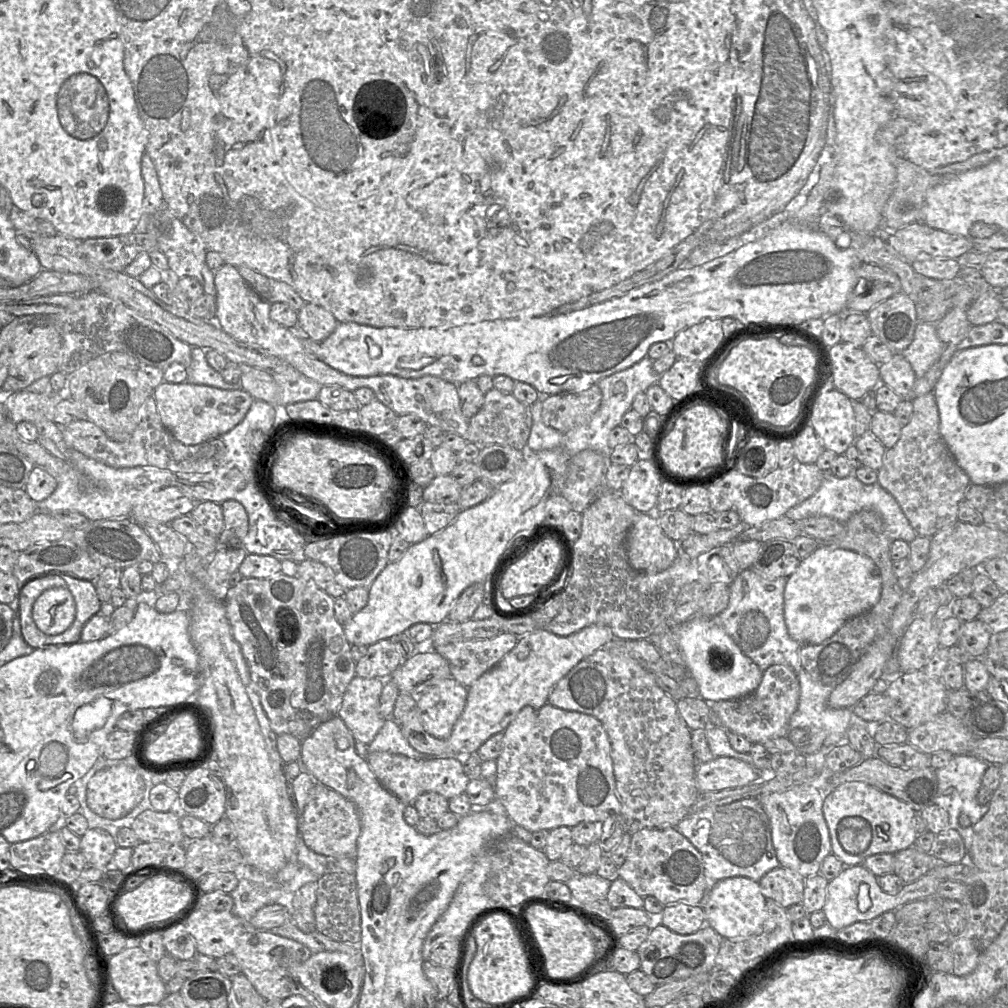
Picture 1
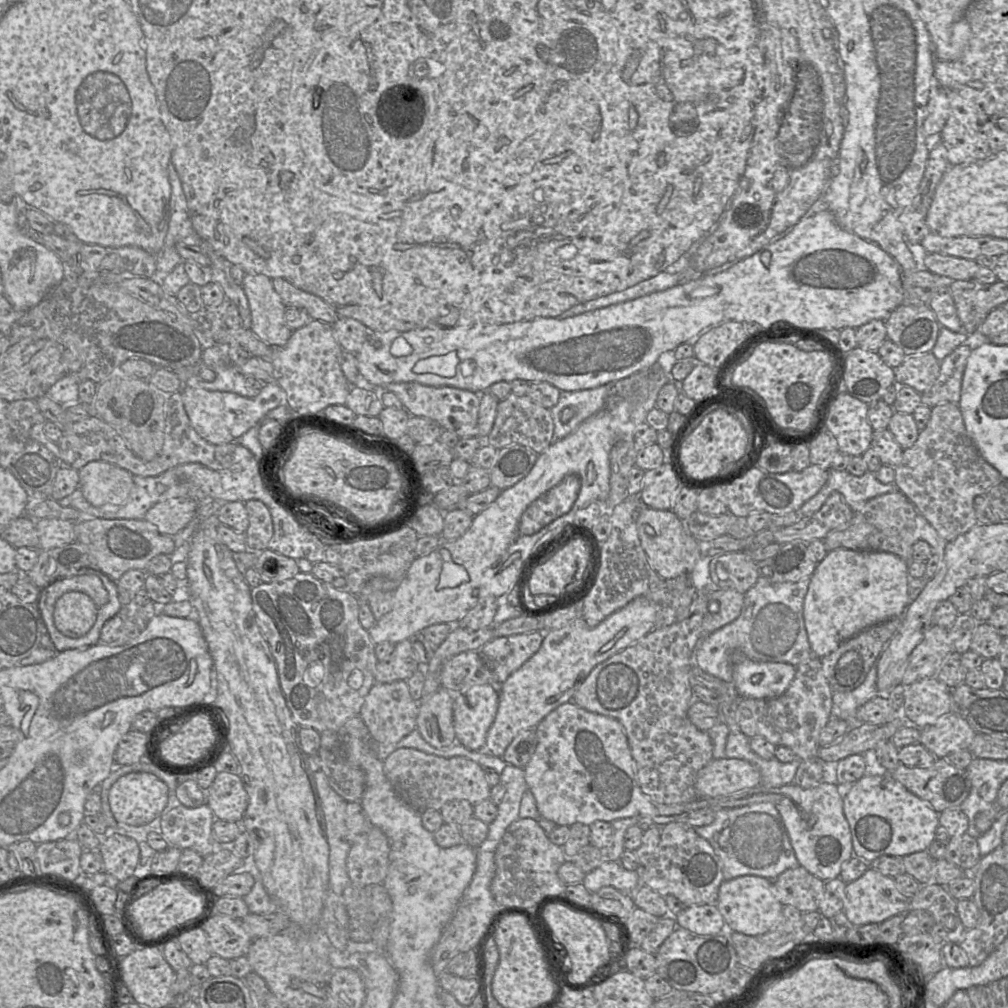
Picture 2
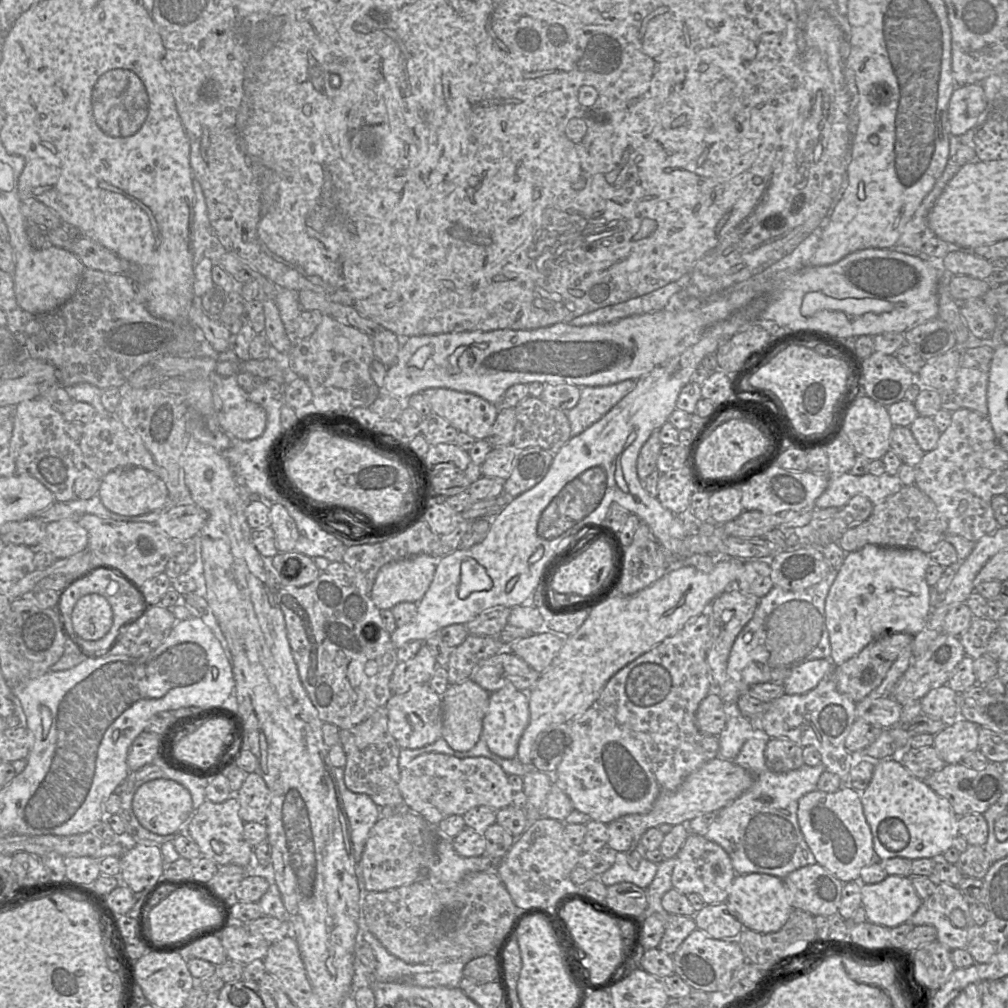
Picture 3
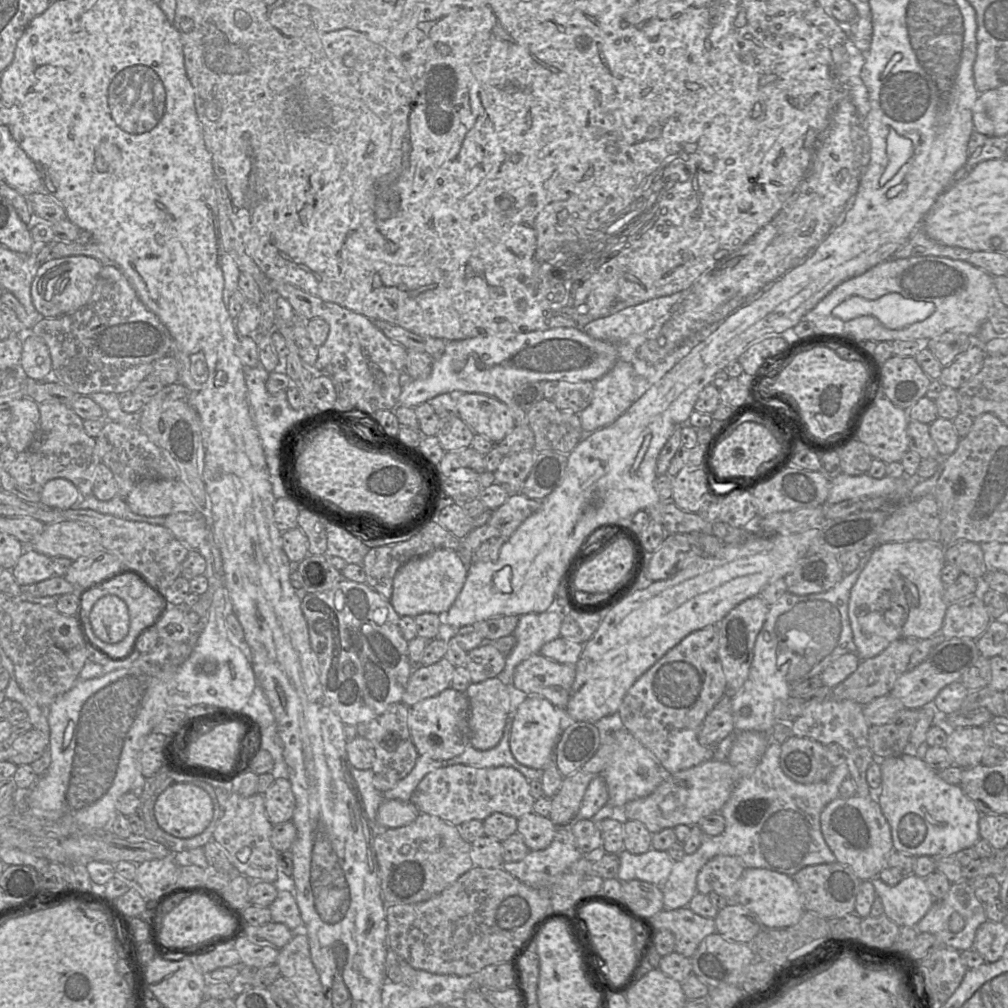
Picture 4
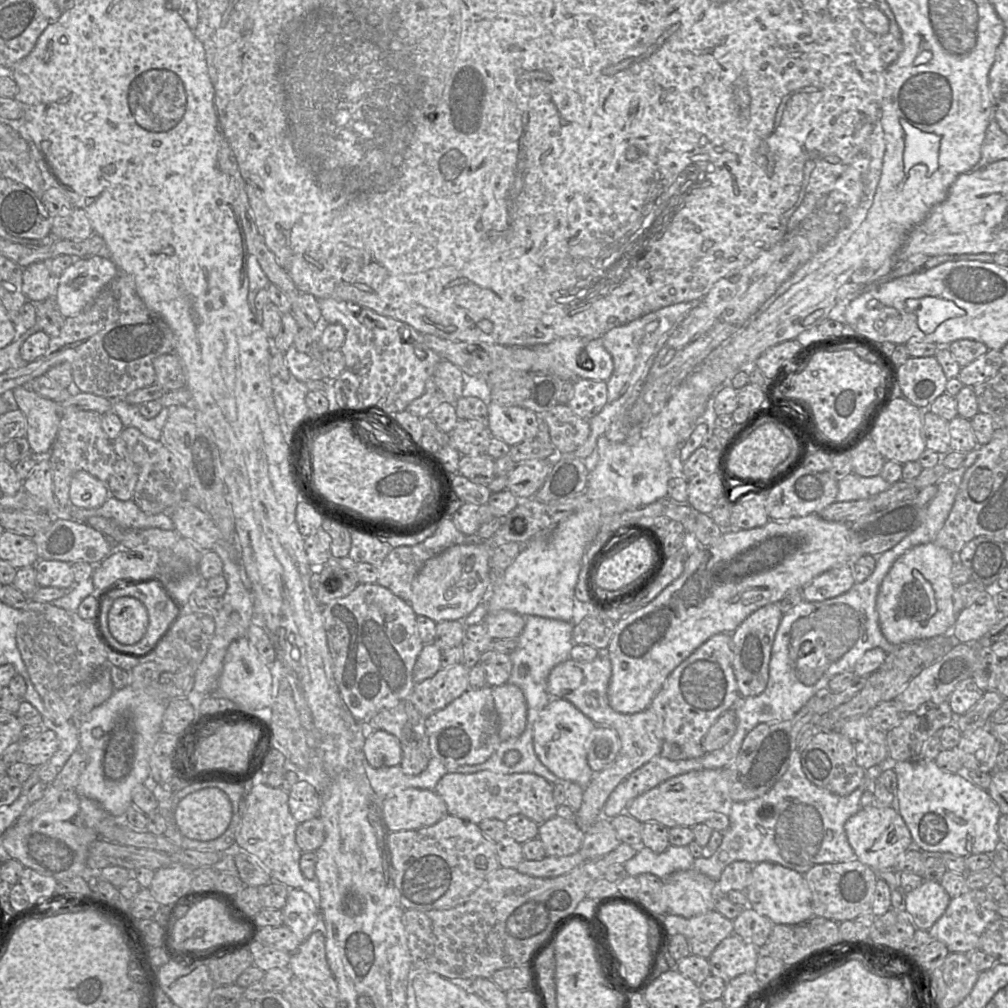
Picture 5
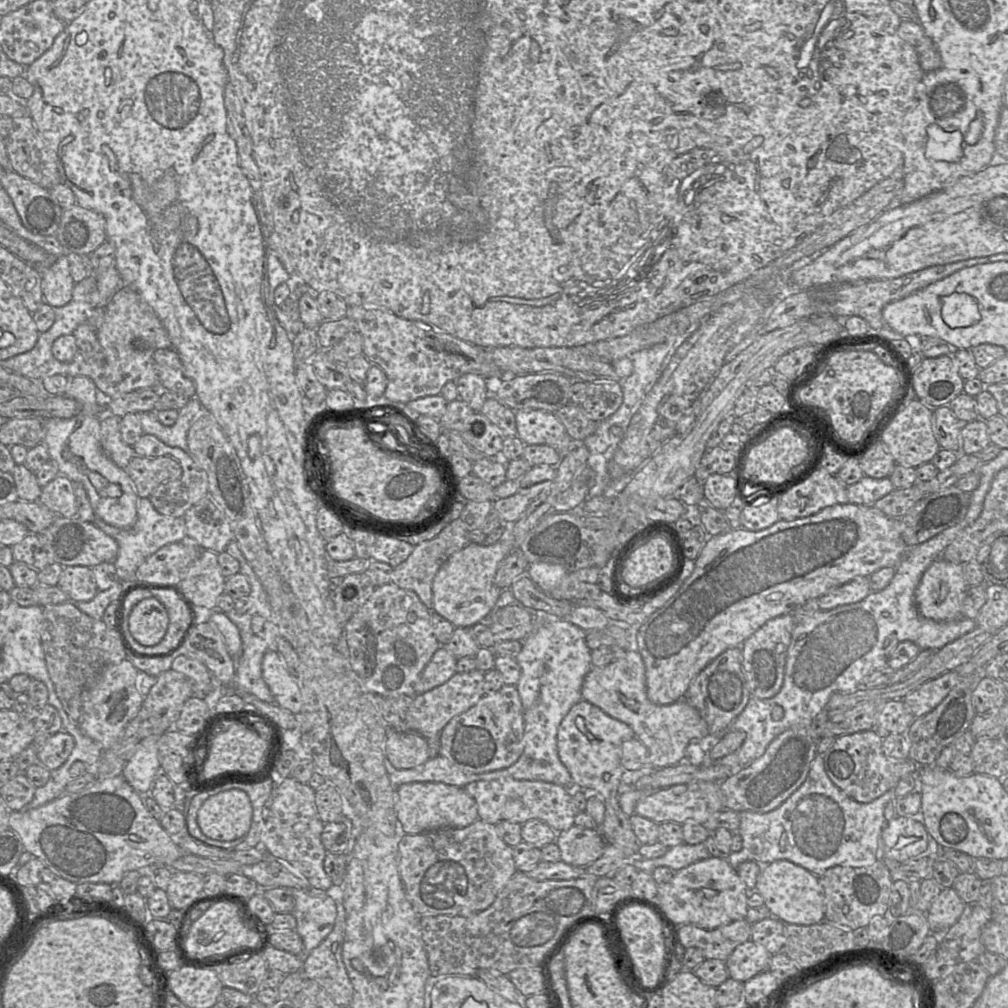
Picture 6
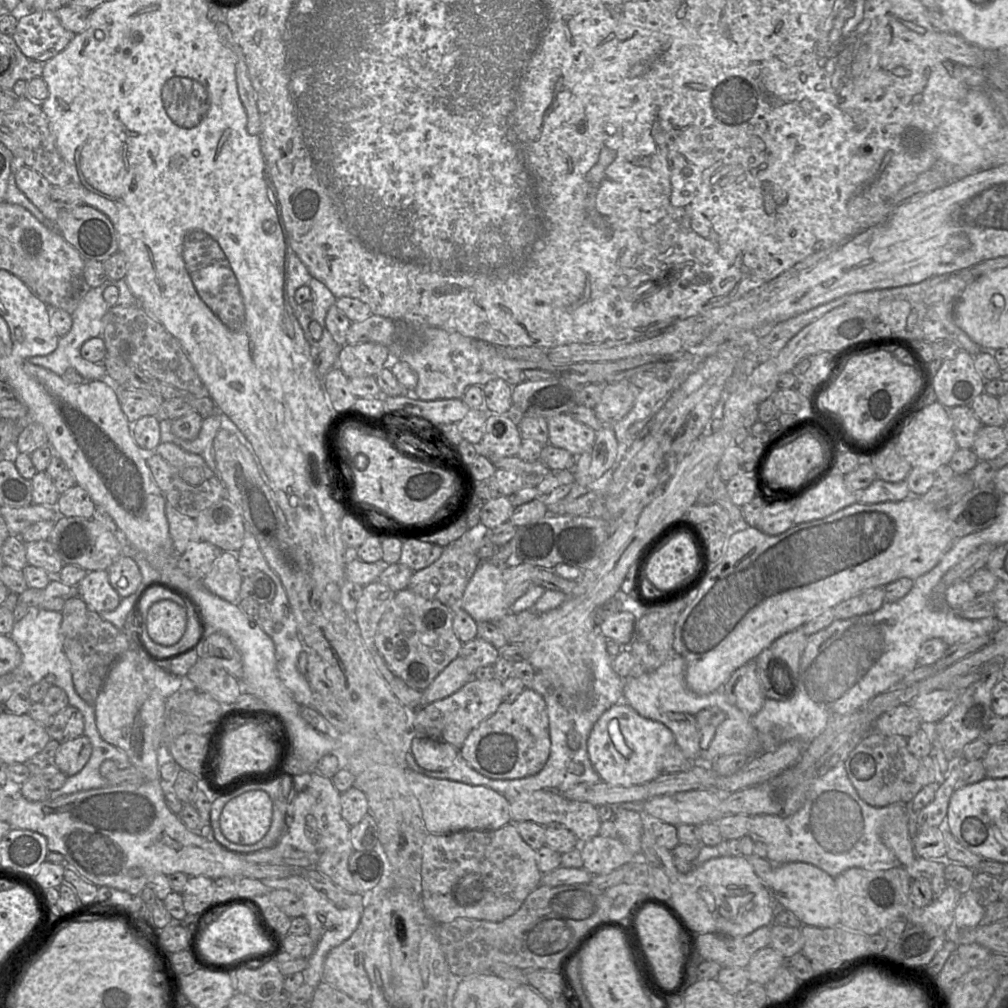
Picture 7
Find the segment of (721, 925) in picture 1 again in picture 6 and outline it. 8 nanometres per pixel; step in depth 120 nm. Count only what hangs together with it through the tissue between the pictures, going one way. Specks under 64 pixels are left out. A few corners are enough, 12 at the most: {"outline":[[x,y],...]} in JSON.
{"outline":[[763,865],[756,891],[784,924],[825,921],[819,877]]}

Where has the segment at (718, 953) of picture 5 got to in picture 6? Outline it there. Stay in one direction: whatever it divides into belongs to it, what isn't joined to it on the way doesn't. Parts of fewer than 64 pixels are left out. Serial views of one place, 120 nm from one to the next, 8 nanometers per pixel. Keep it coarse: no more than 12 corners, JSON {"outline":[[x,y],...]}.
{"outline":[[751,939],[725,961],[745,983],[769,969],[772,955]]}

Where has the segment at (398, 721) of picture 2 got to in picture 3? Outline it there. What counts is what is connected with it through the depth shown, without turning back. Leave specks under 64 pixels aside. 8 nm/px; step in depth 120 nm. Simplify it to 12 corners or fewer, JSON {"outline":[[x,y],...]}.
{"outline":[[428,684],[383,708],[401,749],[441,738],[442,696]]}

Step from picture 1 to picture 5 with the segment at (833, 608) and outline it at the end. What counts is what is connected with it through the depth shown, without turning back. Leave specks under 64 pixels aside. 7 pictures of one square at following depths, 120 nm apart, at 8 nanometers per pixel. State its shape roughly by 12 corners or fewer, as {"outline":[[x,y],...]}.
{"outline":[[936,543],[893,563],[876,600],[900,645],[950,633],[954,555]]}

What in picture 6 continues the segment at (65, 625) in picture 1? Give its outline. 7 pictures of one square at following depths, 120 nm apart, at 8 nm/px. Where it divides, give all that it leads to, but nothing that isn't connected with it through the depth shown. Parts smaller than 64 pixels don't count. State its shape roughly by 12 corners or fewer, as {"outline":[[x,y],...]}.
{"outline":[[140,599],[127,619],[133,639],[161,642],[168,628],[165,606]]}

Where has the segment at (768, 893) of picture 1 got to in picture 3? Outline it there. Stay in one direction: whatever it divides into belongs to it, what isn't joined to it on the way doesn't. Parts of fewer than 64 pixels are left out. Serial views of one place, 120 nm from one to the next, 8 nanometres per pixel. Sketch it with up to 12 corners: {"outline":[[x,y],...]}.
{"outline":[[815,863],[783,882],[793,909],[838,913],[845,883]]}

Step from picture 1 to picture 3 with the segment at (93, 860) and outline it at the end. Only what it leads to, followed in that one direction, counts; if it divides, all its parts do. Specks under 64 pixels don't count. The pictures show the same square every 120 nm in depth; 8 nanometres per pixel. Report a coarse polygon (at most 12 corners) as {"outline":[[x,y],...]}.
{"outline":[[160,845],[120,857],[120,881],[137,901],[169,879]]}

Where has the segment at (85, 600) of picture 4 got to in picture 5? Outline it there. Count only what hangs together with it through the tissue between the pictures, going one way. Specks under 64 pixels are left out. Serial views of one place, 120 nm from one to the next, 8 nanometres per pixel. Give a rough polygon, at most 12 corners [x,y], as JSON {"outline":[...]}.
{"outline":[[160,582],[113,591],[100,601],[136,598],[148,613],[148,627],[136,644],[115,646],[139,653],[156,648],[182,613]]}

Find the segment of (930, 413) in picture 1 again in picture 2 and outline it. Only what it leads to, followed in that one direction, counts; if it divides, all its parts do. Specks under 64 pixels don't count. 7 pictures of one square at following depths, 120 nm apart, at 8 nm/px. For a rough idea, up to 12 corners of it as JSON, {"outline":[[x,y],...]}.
{"outline":[[931,408],[894,484],[947,542],[1005,479],[960,408]]}

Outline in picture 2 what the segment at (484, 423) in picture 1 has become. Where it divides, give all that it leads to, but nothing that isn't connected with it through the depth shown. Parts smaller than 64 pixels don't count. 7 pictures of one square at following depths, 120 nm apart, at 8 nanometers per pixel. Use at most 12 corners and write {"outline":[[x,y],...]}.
{"outline":[[527,395],[498,402],[483,443],[540,454],[554,441],[551,410]]}

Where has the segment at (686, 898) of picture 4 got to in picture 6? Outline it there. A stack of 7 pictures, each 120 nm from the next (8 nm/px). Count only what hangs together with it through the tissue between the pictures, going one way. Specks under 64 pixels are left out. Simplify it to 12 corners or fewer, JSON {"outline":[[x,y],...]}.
{"outline":[[820,754],[778,808],[740,812],[726,859],[816,876],[882,860],[895,794],[861,803]]}

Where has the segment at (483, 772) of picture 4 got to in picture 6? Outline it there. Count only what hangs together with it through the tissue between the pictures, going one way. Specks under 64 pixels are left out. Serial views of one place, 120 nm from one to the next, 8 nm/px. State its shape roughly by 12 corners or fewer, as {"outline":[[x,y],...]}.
{"outline":[[503,778],[463,787],[478,820],[538,819],[559,833],[588,792]]}

